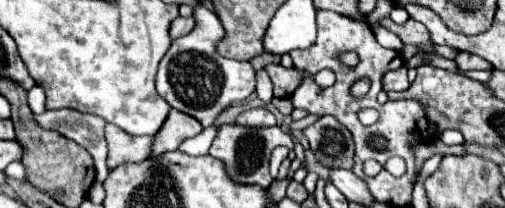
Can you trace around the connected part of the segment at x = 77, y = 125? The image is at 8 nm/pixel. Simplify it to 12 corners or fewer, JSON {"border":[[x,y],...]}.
{"border":[[53,109],[35,121],[59,131],[93,157],[95,180],[109,174],[105,119]]}

